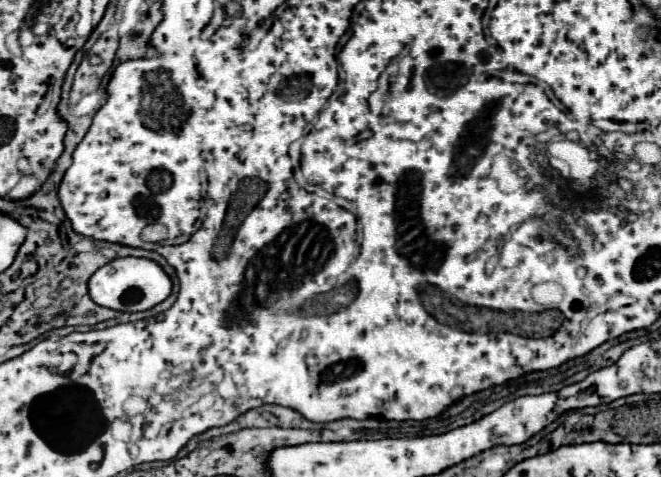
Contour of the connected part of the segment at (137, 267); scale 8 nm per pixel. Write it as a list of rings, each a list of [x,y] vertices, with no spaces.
[[[115,258],[113,262],[99,268],[89,278],[89,296],[95,304],[121,310],[121,312],[139,312],[149,310],[155,304],[163,302],[171,294],[171,280],[163,272],[163,268],[147,258]]]

